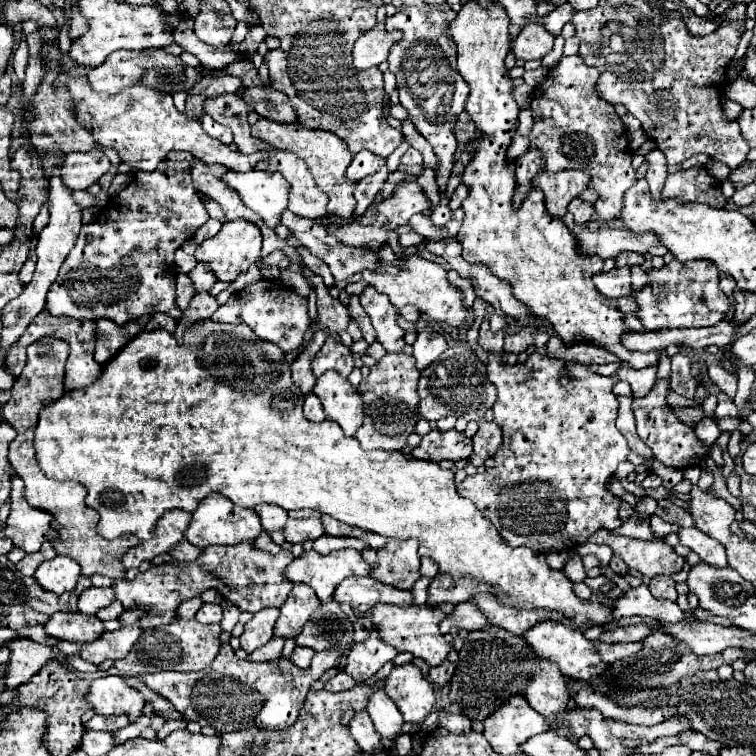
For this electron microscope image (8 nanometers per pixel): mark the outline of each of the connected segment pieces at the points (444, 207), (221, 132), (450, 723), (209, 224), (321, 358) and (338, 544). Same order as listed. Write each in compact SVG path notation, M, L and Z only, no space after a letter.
M442 195L438 207L432 211L430 217L432 217L432 223L438 225L438 227L444 227L444 225L452 219L452 211L450 211L450 207L448 207L448 199L446 199L444 195Z
M204 115L204 117L200 119L200 123L202 123L202 127L204 127L204 131L206 131L208 135L220 139L220 141L226 143L226 145L232 143L232 131L230 131L230 127L224 127L224 125L216 123L210 115Z
M442 713L440 715L440 725L446 727L448 731L456 735L468 735L472 731L472 721L466 715L452 715L452 713Z
M208 219L196 233L194 233L194 237L192 237L192 241L198 245L198 243L202 243L204 239L208 239L208 237L214 237L218 231L220 231L220 227L222 227L222 223L218 221L218 219Z
M332 337L326 339L326 343L322 345L322 349L316 353L316 359L312 363L312 373L314 377L320 377L326 371L336 371L338 375L342 375L344 379L352 373L354 369L354 359L348 347L344 347L342 343L334 343Z
M322 535L314 541L314 551L322 553L322 555L328 555L332 551L340 551L346 547L362 551L362 549L368 549L368 543L360 541L356 537L332 537L332 535Z

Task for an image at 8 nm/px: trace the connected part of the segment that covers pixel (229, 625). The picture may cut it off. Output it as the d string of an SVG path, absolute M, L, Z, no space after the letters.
M226 599L220 605L224 609L224 617L220 621L220 627L230 633L234 629L234 625L238 623L241 611L238 609L238 605L234 605L232 601L226 601Z

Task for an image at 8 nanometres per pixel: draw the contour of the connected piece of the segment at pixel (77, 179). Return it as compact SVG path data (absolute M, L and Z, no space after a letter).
M94 149L92 153L68 153L60 167L62 183L68 189L86 189L96 183L110 167L112 163L102 149Z

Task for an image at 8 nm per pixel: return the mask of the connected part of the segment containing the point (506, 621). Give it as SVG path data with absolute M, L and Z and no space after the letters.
M476 593L470 603L474 603L486 617L488 621L492 621L494 625L508 629L514 635L524 635L524 629L528 629L528 625L536 625L536 621L546 621L546 619L554 619L566 625L572 625L566 617L560 617L558 613L546 611L546 609L510 609L500 605L494 597L488 597L486 593Z

